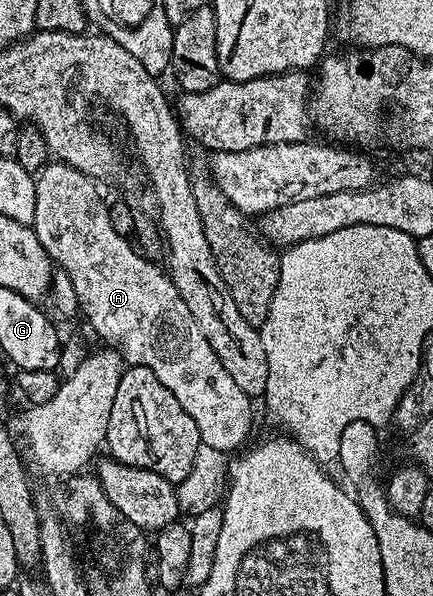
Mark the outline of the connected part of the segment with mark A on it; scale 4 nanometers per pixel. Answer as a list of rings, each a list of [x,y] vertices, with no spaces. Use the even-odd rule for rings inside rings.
[[[60,161],[50,162],[41,168],[36,181],[35,217],[31,224],[33,232],[53,258],[54,264],[70,279],[76,306],[80,313],[82,311],[89,318],[94,333],[106,339],[109,342],[106,344],[119,349],[126,364],[151,369],[155,377],[159,377],[159,381],[175,393],[175,401],[179,401],[187,417],[195,421],[195,429],[199,429],[204,446],[226,453],[244,448],[245,438],[253,427],[253,407],[249,404],[252,403],[251,397],[243,393],[243,389],[235,385],[231,373],[223,369],[223,361],[219,361],[215,349],[211,349],[207,337],[203,337],[203,329],[195,325],[195,317],[191,317],[187,301],[179,297],[179,289],[175,289],[168,274],[162,268],[160,271],[155,265],[157,263],[146,258],[132,243],[133,248],[126,236],[115,233],[106,200],[101,200],[97,192],[98,184],[82,171],[76,171]]]

